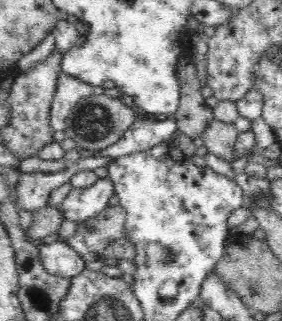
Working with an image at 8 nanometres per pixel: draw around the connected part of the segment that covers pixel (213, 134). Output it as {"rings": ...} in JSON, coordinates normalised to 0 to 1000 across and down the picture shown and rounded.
{"rings":[[[748,374],[716,421],[723,455],[748,477],[798,505],[823,511],[844,483],[833,470],[833,442],[851,408],[833,386],[791,383],[777,374]]]}

